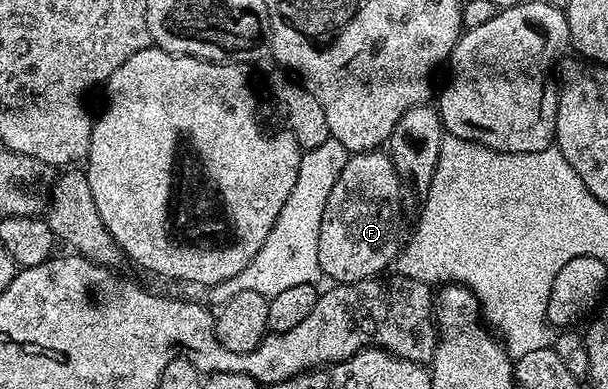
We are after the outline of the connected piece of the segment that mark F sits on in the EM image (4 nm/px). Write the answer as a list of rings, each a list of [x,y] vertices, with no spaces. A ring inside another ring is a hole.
[[[378,148],[368,150],[362,154],[350,154],[347,164],[343,164],[343,172],[339,172],[339,180],[335,180],[335,188],[331,188],[331,196],[327,196],[327,208],[323,208],[323,224],[319,224],[319,264],[321,265],[321,273],[327,279],[337,284],[347,282],[362,282],[364,278],[376,278],[382,272],[394,265],[398,254],[401,252],[403,245],[403,234],[401,238],[401,194],[403,195],[403,187],[399,176],[393,167],[393,159],[389,157],[384,149]]]

